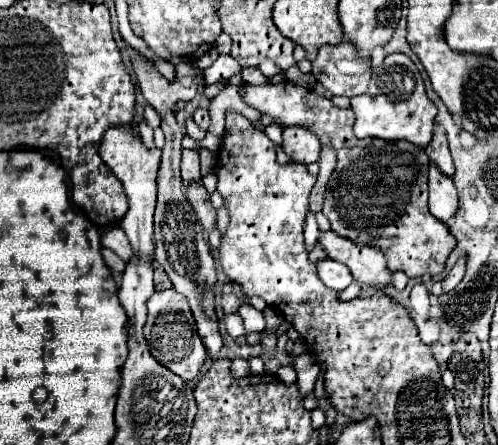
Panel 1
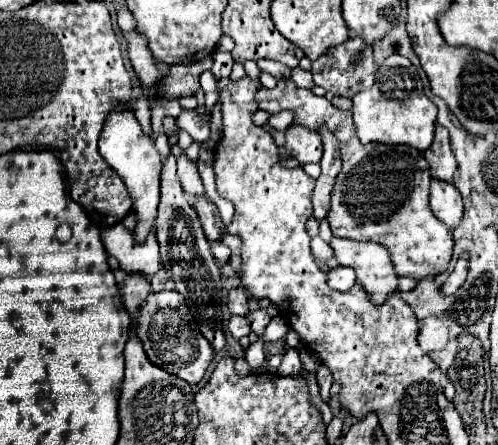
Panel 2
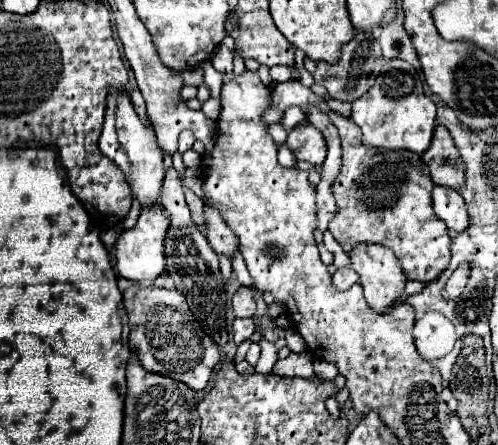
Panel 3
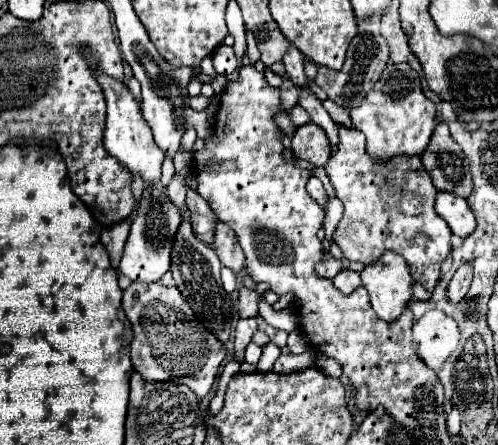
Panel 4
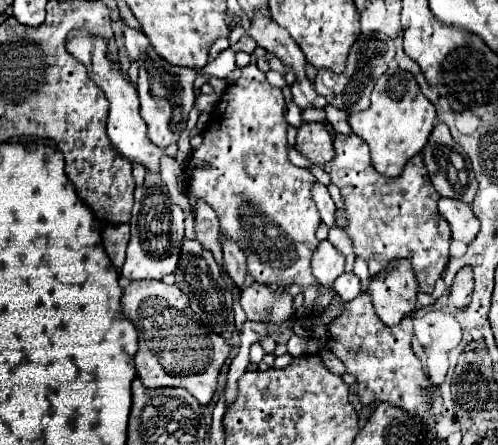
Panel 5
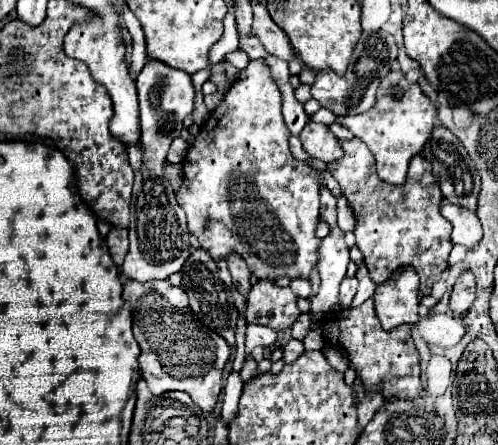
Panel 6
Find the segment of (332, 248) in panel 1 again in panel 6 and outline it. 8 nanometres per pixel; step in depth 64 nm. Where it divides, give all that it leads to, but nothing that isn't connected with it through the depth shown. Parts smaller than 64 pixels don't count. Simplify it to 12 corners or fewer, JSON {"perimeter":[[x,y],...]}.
{"perimeter":[[402,268],[374,294],[384,330],[418,324],[418,276]]}

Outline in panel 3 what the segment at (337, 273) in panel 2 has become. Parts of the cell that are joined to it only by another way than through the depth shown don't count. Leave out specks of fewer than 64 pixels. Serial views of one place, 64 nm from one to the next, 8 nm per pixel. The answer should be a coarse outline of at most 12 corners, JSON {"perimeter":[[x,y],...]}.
{"perimeter":[[340,268],[332,282],[338,290],[348,290],[358,282],[352,268]]}

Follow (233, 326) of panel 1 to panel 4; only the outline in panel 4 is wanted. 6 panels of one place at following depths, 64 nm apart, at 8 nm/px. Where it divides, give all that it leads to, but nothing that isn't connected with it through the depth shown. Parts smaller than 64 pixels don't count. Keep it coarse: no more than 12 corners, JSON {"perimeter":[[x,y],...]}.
{"perimeter":[[240,318],[236,326],[236,360],[244,362],[258,324],[254,318]]}

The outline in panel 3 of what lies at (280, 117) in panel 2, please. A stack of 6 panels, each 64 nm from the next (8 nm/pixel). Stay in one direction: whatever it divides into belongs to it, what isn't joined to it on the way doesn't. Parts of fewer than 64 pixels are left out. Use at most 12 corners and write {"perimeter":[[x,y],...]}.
{"perimeter":[[288,108],[282,126],[286,130],[296,128],[306,120],[304,110]]}

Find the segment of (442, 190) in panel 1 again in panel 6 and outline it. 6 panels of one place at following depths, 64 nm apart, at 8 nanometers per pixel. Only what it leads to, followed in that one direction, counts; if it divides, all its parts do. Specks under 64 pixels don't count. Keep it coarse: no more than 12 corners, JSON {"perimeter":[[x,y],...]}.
{"perimeter":[[444,204],[442,216],[452,224],[452,242],[472,248],[482,240],[474,212]]}

